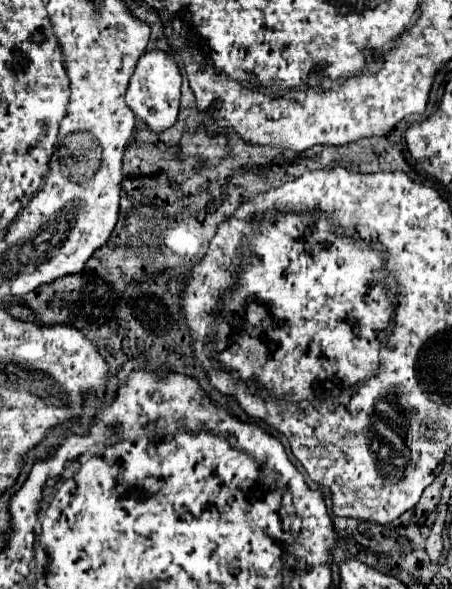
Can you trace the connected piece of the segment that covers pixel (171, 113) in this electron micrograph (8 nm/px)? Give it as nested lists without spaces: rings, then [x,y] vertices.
[[[148,50],[140,56],[138,66],[130,78],[126,104],[146,126],[150,126],[154,132],[162,132],[176,122],[180,106],[180,84],[182,76],[174,58],[164,50]]]

